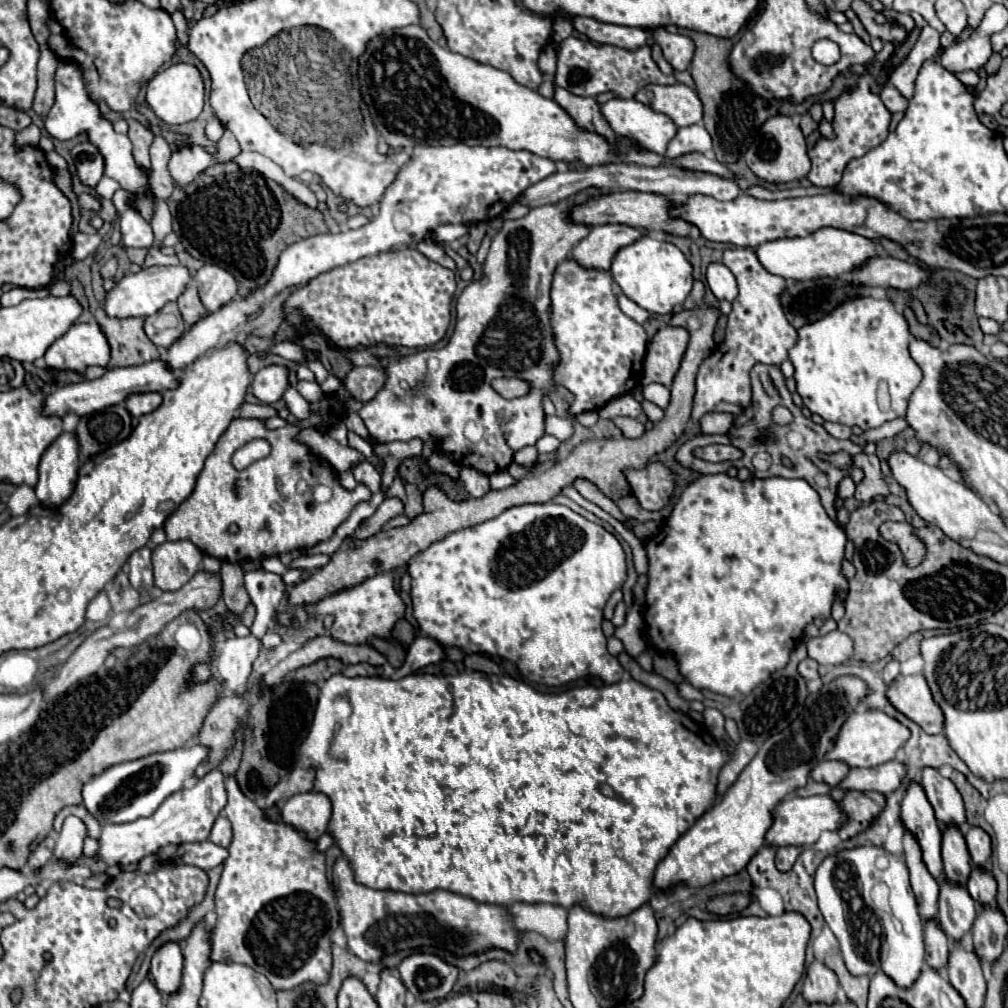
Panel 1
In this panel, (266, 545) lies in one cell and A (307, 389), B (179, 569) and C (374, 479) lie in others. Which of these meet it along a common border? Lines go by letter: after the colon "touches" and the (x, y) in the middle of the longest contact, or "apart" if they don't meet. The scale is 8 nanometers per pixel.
A: touches (318, 400)
B: touches (192, 543)
C: touches (366, 486)

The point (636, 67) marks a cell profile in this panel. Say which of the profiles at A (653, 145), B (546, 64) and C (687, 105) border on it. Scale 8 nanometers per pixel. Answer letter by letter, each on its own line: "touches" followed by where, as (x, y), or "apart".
A: touches (625, 99)
B: touches (555, 64)
C: touches (644, 87)

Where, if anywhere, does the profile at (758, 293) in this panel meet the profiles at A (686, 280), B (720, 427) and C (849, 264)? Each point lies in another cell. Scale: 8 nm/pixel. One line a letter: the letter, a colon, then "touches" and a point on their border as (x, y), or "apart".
A: apart
B: touches (711, 412)
C: touches (768, 269)

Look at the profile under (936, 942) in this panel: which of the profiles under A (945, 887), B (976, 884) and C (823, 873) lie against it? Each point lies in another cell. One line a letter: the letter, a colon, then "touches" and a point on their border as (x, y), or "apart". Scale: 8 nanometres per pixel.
A: touches (942, 928)
B: apart
C: touches (924, 944)

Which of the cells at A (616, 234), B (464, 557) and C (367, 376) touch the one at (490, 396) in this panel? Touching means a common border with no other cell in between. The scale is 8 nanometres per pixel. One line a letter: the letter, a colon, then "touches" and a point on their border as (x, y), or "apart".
A: touches (577, 241)
B: apart
C: touches (380, 388)

